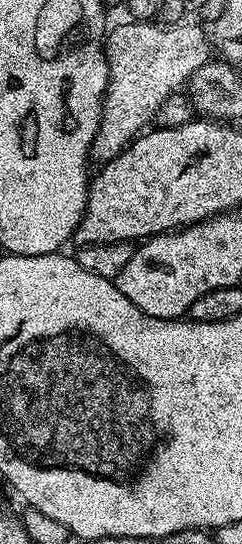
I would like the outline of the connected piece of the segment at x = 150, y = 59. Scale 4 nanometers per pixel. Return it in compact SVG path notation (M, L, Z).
M129 22L109 29L104 40L110 81L102 98L102 121L90 147L95 161L116 158L155 119L164 98L175 95L200 66L212 59L208 32L194 22L163 26L158 22Z

